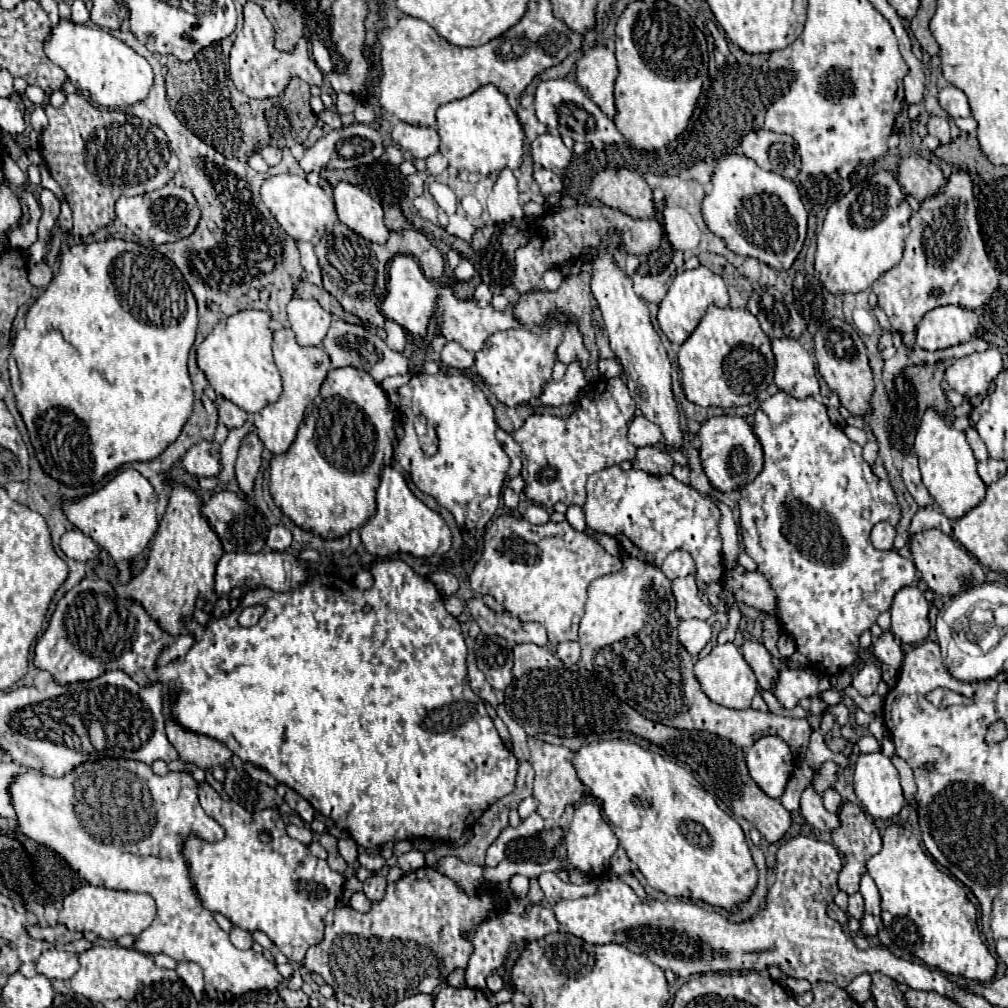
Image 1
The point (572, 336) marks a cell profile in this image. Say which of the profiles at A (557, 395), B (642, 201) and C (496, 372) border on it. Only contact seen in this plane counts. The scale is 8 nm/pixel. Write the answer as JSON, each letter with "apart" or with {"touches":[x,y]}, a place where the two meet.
{"A":{"touches":[580,364]},"B":"apart","C":{"touches":[559,343]}}

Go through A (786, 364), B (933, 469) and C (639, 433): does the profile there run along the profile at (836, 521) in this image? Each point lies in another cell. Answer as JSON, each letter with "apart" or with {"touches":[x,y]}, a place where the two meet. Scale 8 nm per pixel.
{"A":{"touches":[795,397]},"B":"apart","C":"apart"}

